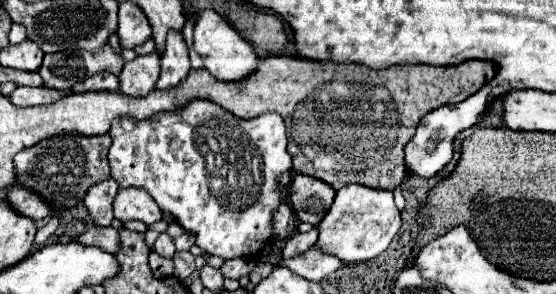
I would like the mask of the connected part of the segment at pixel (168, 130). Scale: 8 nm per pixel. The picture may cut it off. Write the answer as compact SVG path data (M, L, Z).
M192 100L182 108L160 112L146 120L116 118L108 134L112 138L108 160L118 186L146 188L162 212L170 212L184 230L196 236L200 248L230 260L258 258L270 244L270 216L280 202L280 190L276 190L278 176L292 168L292 156L286 150L286 126L276 112L242 120L214 102Z

